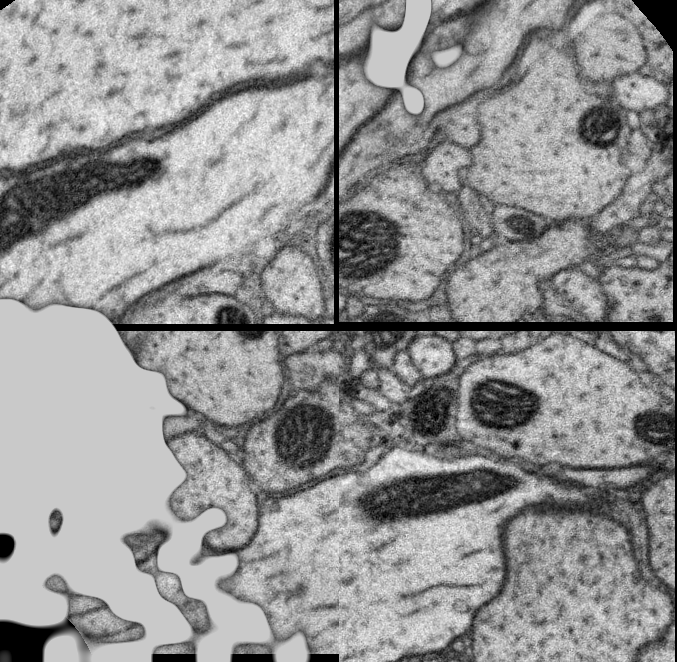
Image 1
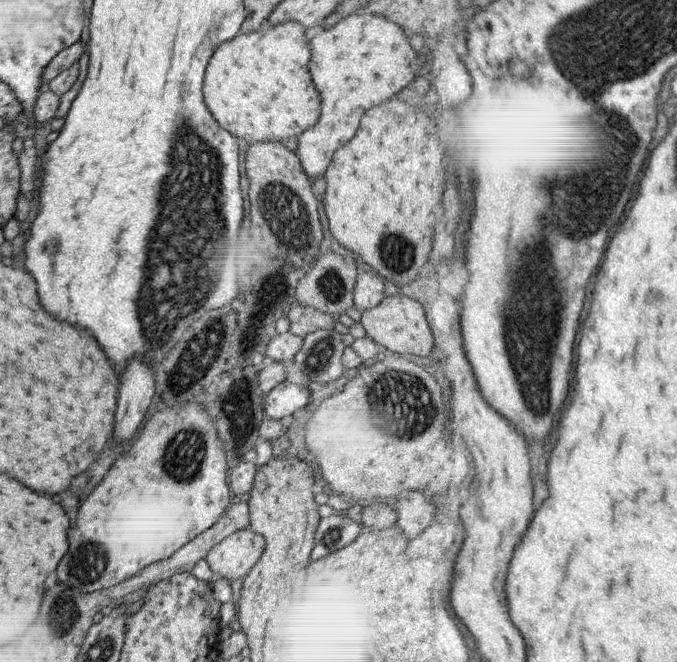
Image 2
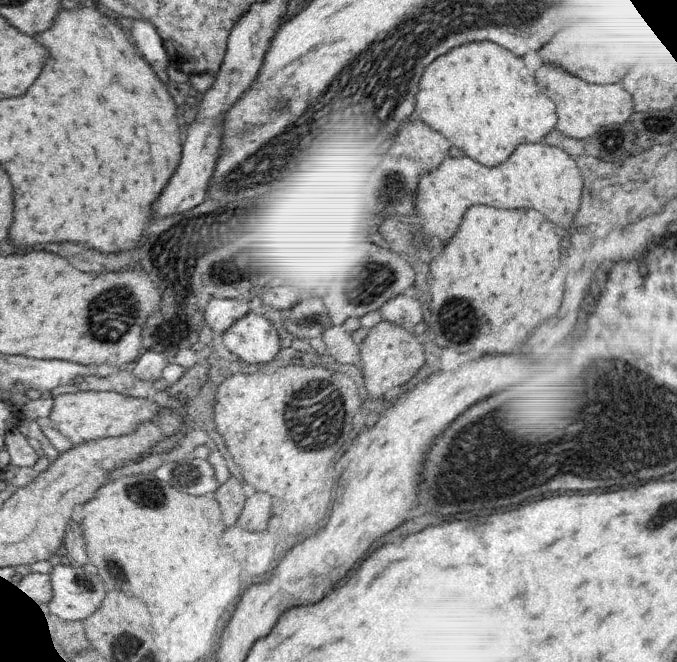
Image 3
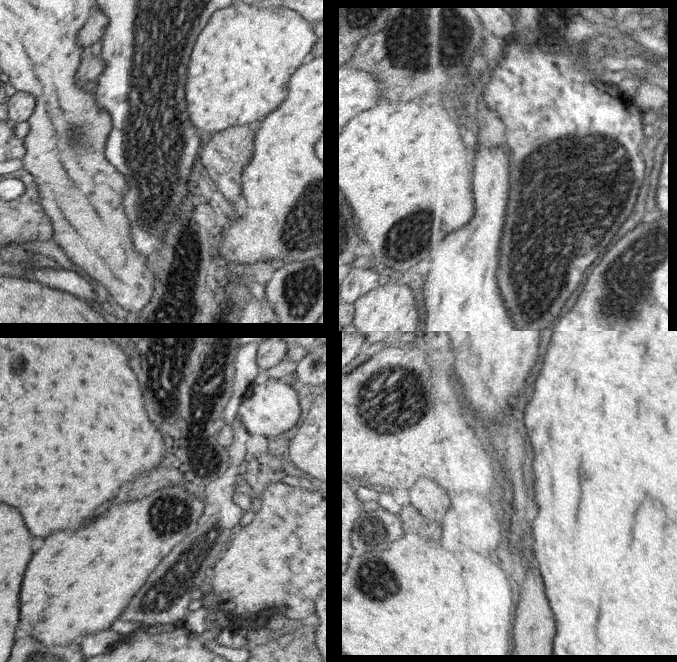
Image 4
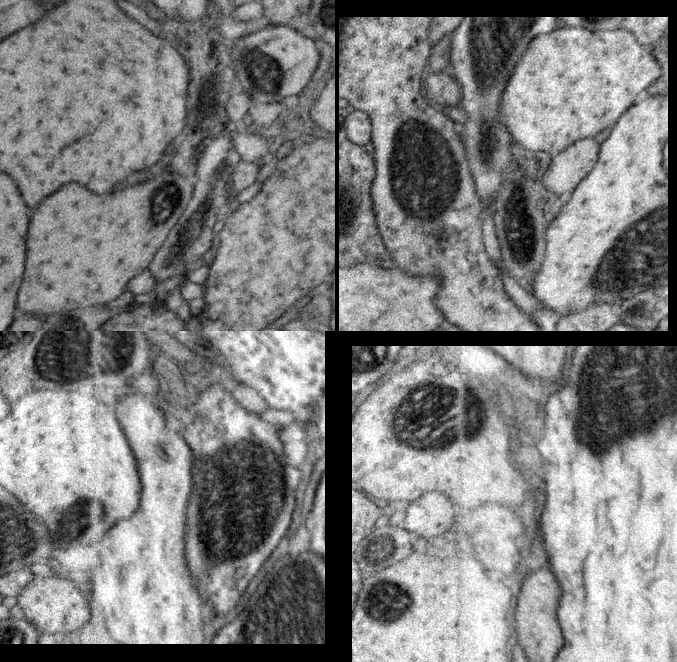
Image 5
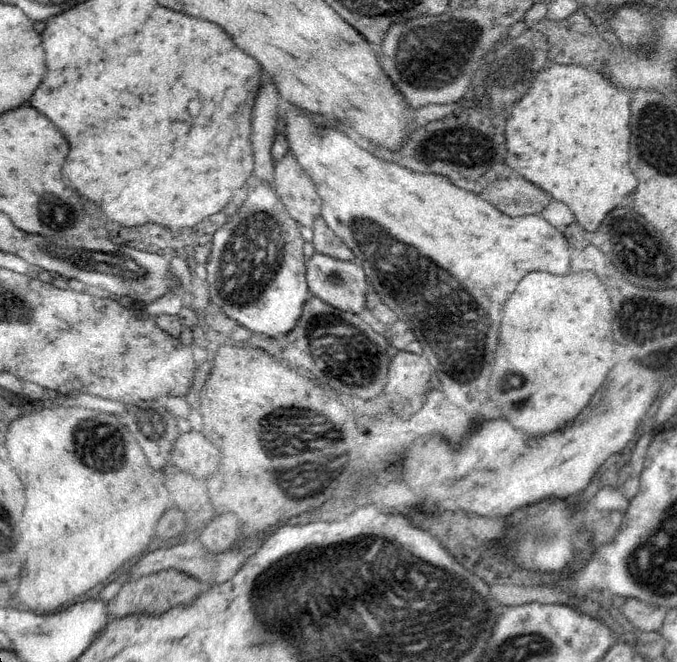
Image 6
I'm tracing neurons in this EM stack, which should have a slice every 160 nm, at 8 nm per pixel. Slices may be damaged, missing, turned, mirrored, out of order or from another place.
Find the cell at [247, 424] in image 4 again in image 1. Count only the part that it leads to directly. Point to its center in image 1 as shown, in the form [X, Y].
[433, 356]

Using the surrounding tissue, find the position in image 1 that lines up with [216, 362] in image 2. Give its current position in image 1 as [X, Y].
[438, 425]

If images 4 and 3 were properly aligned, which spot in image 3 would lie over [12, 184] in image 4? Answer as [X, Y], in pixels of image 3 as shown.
[225, 38]

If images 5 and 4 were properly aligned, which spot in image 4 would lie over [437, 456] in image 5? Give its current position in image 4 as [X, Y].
[420, 442]

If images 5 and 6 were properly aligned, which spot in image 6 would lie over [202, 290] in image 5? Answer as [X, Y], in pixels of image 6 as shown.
[18, 291]

